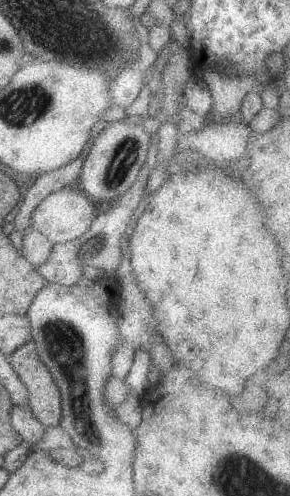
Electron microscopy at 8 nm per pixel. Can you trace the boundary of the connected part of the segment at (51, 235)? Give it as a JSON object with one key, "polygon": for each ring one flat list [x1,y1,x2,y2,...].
{"polygon":[[67,186,48,194,32,210,31,222,33,230,40,232,53,245,67,244,79,238,96,217,95,202,77,186]]}

